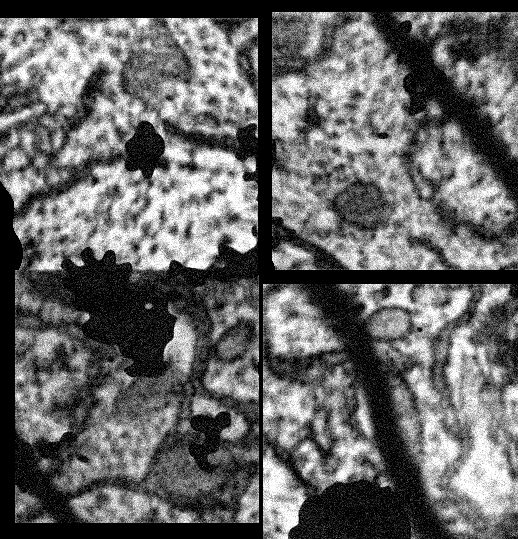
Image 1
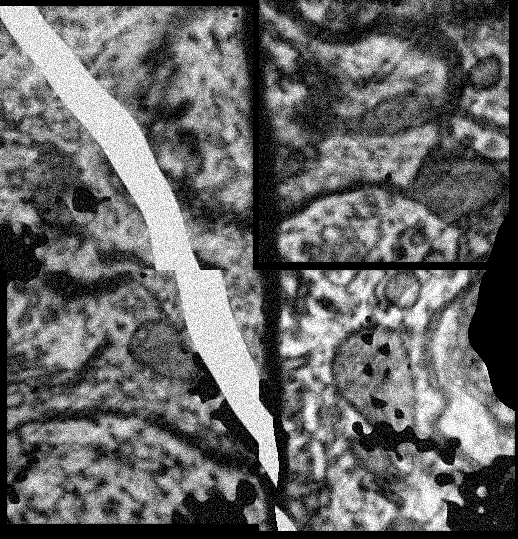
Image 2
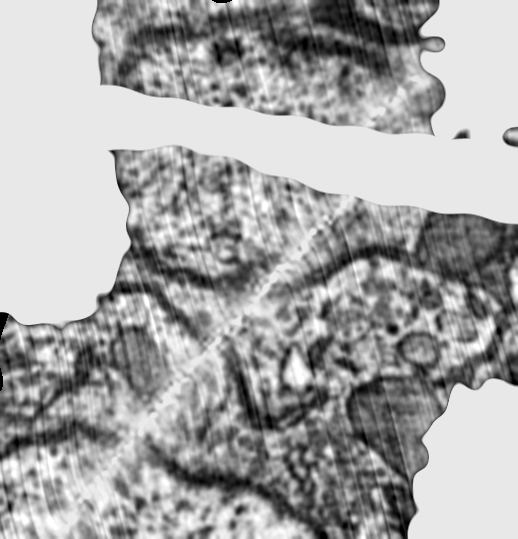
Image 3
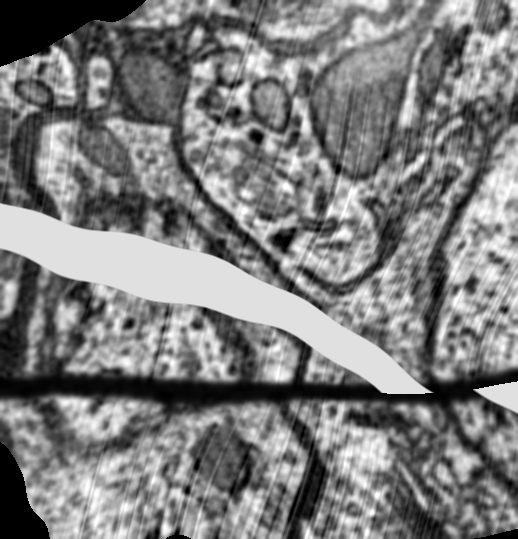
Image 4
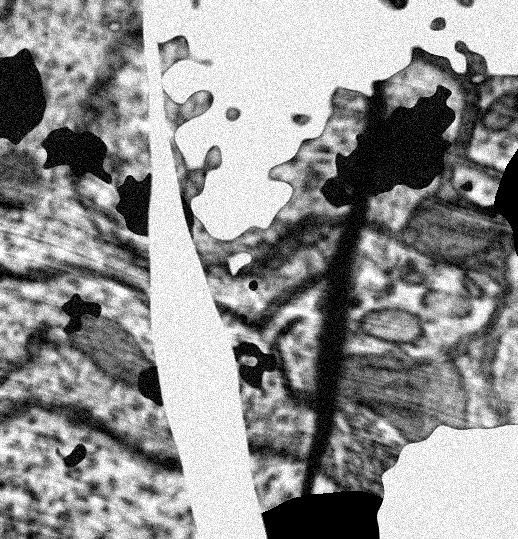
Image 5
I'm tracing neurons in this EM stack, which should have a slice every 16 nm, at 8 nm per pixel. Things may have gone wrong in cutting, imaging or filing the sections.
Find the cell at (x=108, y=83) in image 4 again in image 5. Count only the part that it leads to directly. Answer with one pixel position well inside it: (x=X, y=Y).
(x=489, y=193)

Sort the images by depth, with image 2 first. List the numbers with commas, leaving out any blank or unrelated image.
2, 4, 1, 5, 3

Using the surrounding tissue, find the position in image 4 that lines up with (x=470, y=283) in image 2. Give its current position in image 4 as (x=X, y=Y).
(x=236, y=27)

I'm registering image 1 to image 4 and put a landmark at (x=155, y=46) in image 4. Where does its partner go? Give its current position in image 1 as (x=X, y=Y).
(x=225, y=489)

